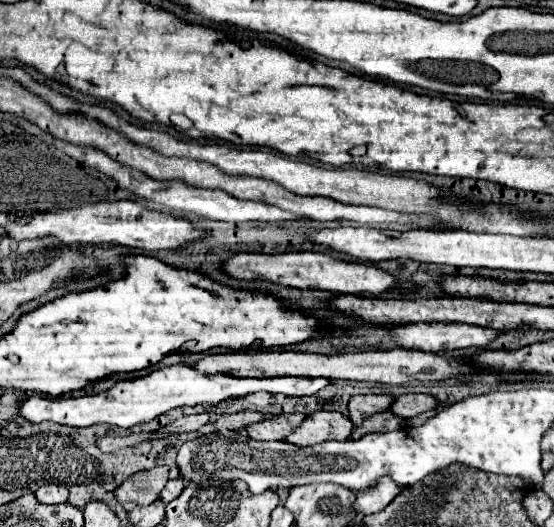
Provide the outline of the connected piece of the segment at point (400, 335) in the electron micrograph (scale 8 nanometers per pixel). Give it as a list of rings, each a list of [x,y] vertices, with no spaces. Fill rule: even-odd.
[[[415,322],[393,330],[393,340],[399,346],[423,352],[447,352],[457,348],[485,348],[501,330],[465,324],[465,322]]]

